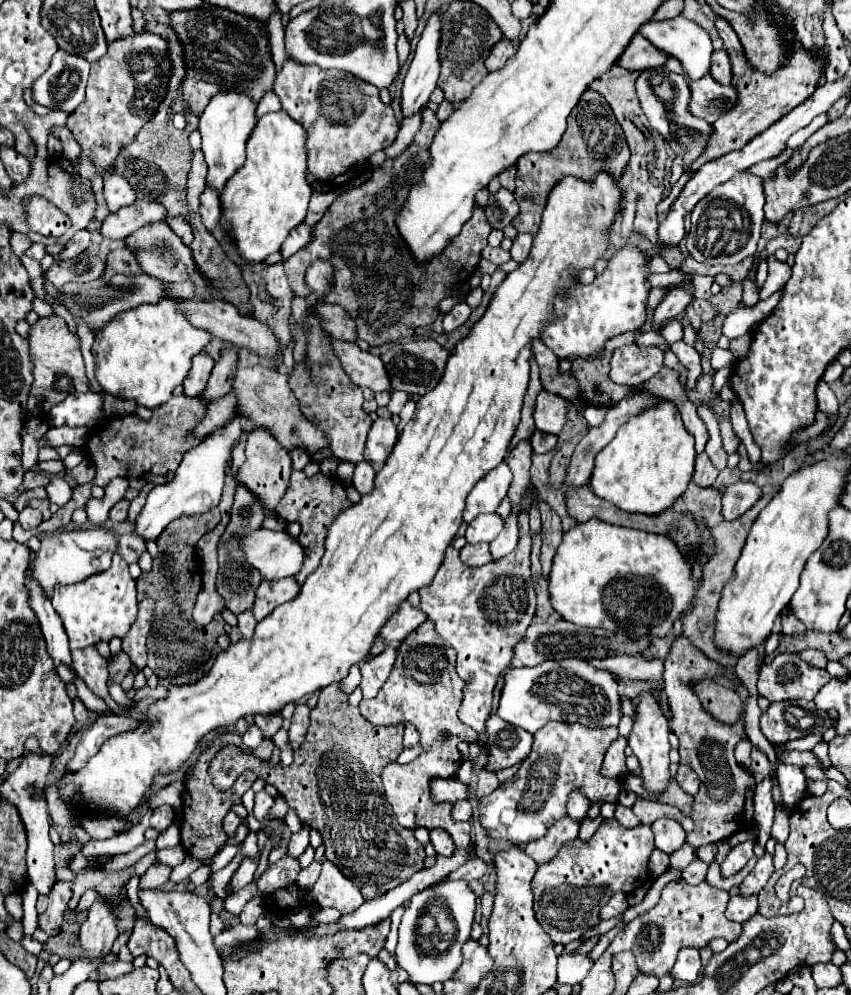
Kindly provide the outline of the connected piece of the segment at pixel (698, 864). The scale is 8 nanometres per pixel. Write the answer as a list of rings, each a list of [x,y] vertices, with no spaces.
[[[694,859],[684,871],[682,871],[682,879],[688,883],[688,885],[698,885],[706,879],[709,865],[702,862],[700,859]]]

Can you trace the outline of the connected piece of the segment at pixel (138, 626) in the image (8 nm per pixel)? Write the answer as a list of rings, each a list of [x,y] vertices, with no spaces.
[[[144,599],[138,605],[138,619],[134,621],[128,637],[124,637],[124,651],[132,659],[134,665],[142,671],[147,666],[147,638],[150,633],[150,625],[154,619],[154,601]]]

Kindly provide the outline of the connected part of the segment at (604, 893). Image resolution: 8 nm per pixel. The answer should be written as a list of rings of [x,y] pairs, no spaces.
[[[604,819],[590,841],[568,841],[554,859],[538,865],[532,879],[534,913],[542,929],[554,943],[570,943],[584,931],[592,929],[600,919],[598,911],[608,899],[622,891],[634,893],[650,879],[648,857],[654,851],[654,833],[648,825],[624,829],[616,819]]]

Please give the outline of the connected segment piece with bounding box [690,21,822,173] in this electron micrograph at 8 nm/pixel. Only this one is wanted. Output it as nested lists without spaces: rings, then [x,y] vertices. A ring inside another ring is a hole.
[[[716,21],[716,29],[718,29],[718,35],[724,43],[724,49],[728,51],[728,57],[730,57],[732,87],[736,89],[738,99],[736,99],[734,107],[728,113],[720,115],[714,121],[708,147],[690,165],[692,173],[698,171],[708,161],[714,161],[714,159],[718,159],[718,157],[722,157],[730,151],[742,149],[752,137],[760,135],[764,129],[768,129],[780,117],[784,117],[794,107],[798,107],[800,103],[810,99],[814,89],[820,83],[820,77],[822,77],[822,55],[818,55],[816,49],[798,49],[798,51],[794,51],[792,61],[788,61],[788,65],[778,67],[778,71],[772,73],[772,77],[764,77],[762,73],[756,73],[756,69],[748,69],[748,63],[744,61],[744,53],[740,53],[740,41],[736,37],[736,31],[728,25],[728,21]]]

